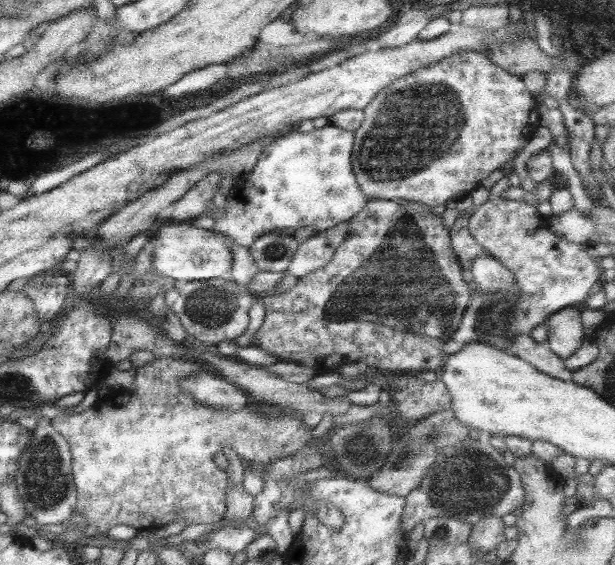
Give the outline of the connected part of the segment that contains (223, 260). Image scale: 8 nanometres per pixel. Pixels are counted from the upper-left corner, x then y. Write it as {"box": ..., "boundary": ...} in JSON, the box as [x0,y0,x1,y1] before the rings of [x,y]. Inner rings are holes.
{"box":[149,223,231,283],"boundary":[[[175,223],[163,225],[149,236],[151,268],[176,283],[224,278],[231,268],[229,242],[229,240],[221,242],[211,229],[189,226],[181,230],[175,226]]]}

